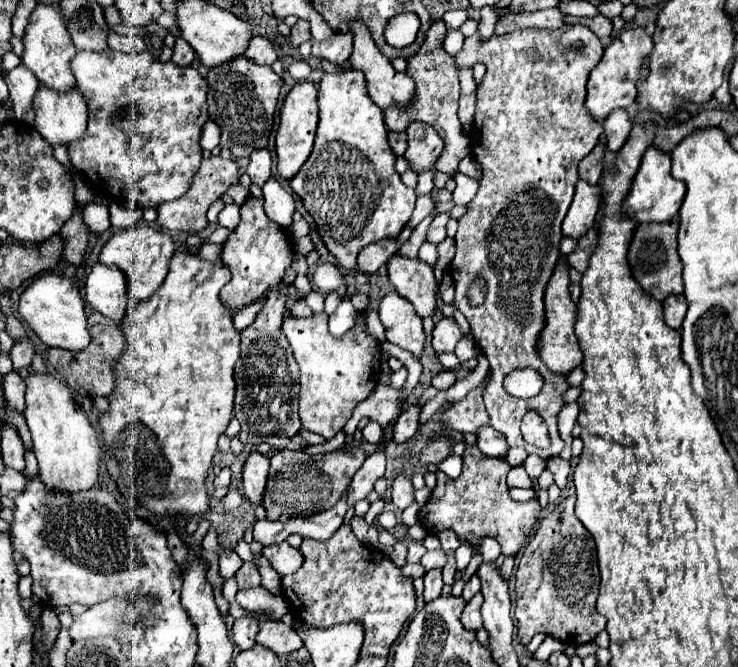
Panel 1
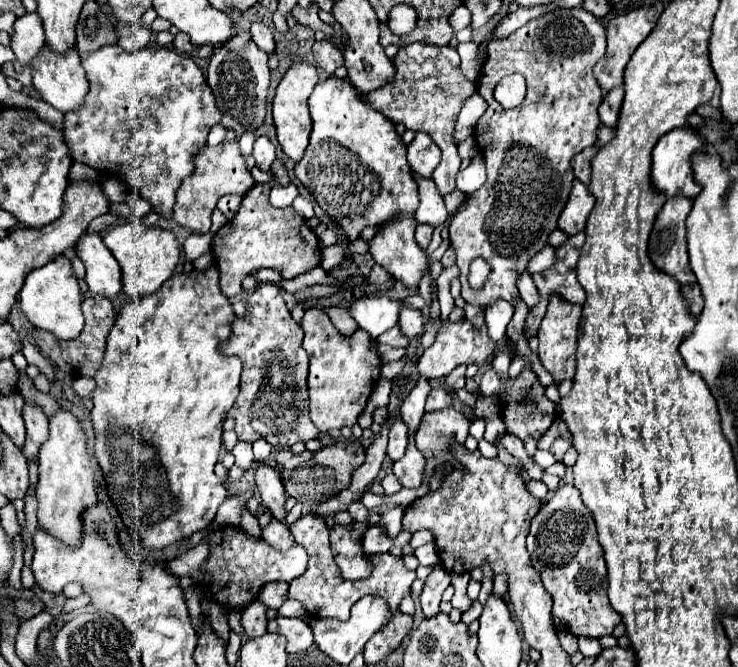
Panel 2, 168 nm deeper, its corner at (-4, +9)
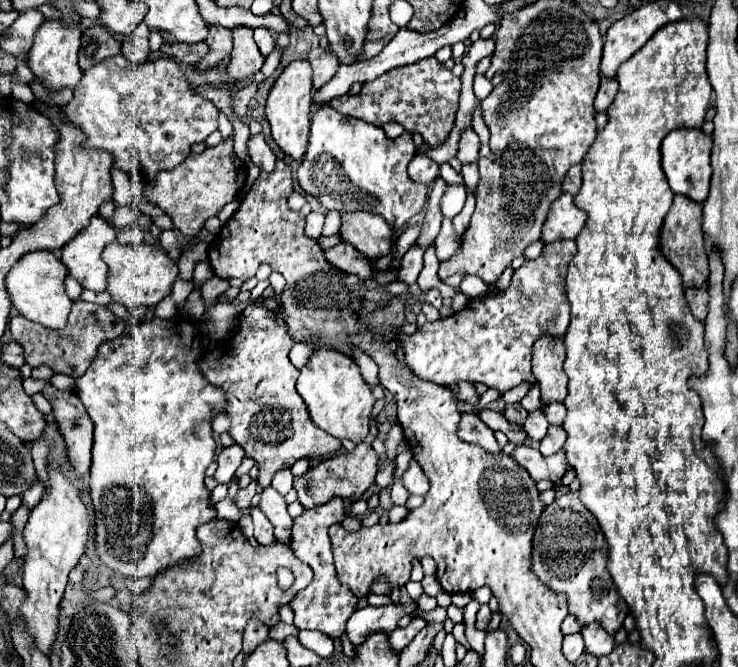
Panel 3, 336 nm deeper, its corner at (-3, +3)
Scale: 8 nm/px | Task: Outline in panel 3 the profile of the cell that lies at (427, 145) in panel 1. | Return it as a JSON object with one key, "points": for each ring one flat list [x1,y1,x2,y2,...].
{"points":[[414,156,412,162,408,164,408,174,414,182,432,184,434,178,440,174,440,166,426,156]]}

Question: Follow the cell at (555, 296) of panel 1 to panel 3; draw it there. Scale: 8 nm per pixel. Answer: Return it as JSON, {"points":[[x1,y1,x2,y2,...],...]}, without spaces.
{"points":[[542,334,534,342,534,358,532,358,532,374,542,392,542,402,550,404,554,400,562,402,568,392,568,378,562,370,566,356,564,336,552,338,550,334]]}

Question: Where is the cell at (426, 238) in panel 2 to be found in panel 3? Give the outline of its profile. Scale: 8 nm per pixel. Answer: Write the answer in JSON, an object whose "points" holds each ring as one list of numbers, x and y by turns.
{"points":[[414,244,414,246,404,254,404,258,402,258,402,262,400,262,402,270,400,270,398,280,402,280,402,282,414,286,416,280,418,280,420,270,422,270,422,256,424,256,424,250,420,250,420,248]]}

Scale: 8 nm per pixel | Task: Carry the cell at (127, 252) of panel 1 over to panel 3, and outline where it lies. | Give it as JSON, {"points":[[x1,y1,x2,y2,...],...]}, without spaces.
{"points":[[118,240,110,242,102,252,104,262,108,264,108,292,128,310,134,306,156,306,164,296,170,294,174,278,178,276,178,266,154,244,120,244]]}

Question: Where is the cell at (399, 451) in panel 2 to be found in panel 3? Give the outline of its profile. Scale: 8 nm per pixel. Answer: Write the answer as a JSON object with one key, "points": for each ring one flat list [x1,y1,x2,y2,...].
{"points":[[390,458,384,460,384,464,380,466,380,470,378,470,378,474,376,474,376,484,378,484,380,488,390,486,390,484,392,484,392,478,394,478,394,470,396,470,396,464,394,464]]}

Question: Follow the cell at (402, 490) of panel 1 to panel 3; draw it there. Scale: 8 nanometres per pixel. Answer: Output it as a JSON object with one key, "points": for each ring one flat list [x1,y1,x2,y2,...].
{"points":[[416,460,410,462,408,470,406,470,404,476,402,476,402,482,404,482,404,488,406,488,410,494,424,496,424,494,428,492,428,478,424,476,424,472,422,472,420,466,416,464]]}

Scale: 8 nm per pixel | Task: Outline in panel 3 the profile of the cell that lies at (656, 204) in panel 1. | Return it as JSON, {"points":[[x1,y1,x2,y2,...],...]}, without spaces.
{"points":[[698,128,672,130,662,140,662,150,660,150,662,152,662,170,668,178,668,184,674,194,684,194,694,202,704,202,708,198,710,178,712,178,710,148,712,148,712,138,706,136]]}

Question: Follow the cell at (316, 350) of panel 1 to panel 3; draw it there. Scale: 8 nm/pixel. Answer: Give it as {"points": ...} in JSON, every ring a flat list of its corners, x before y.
{"points":[[318,348,308,358,306,366,300,370,296,390,308,406,308,412,318,428,334,438,348,438,352,442,362,442,368,434,368,416,374,406,374,396,370,386,364,382,356,362,332,348]]}

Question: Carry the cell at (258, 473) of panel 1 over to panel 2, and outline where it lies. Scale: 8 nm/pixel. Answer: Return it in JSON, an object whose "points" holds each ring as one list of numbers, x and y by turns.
{"points":[[259,464,259,468,255,470,255,484,257,484,257,492,263,500,263,504,271,510,273,518,285,520,287,494,285,494,283,482,281,482,281,474,267,464]]}

